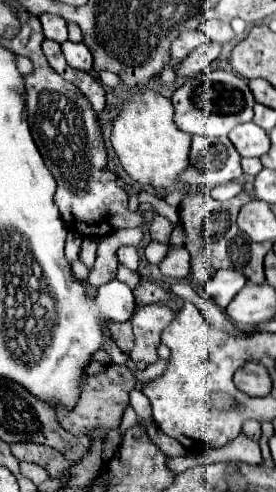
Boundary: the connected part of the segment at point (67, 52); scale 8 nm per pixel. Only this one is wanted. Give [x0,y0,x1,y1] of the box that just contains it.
[61,40,93,72]

